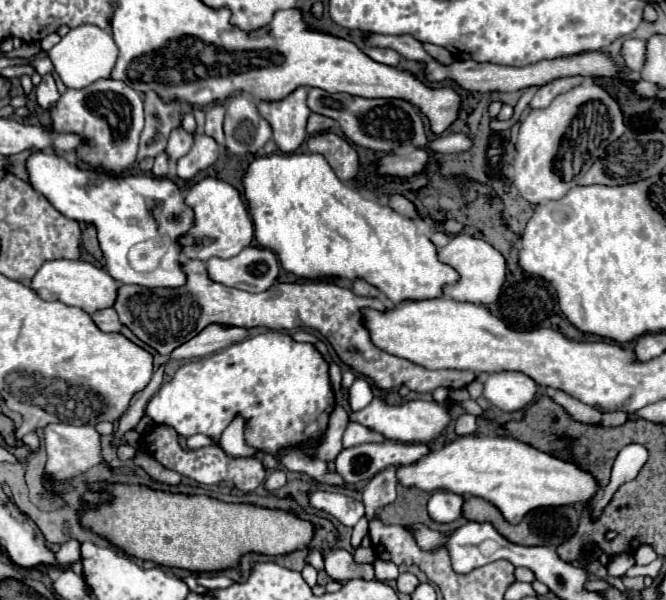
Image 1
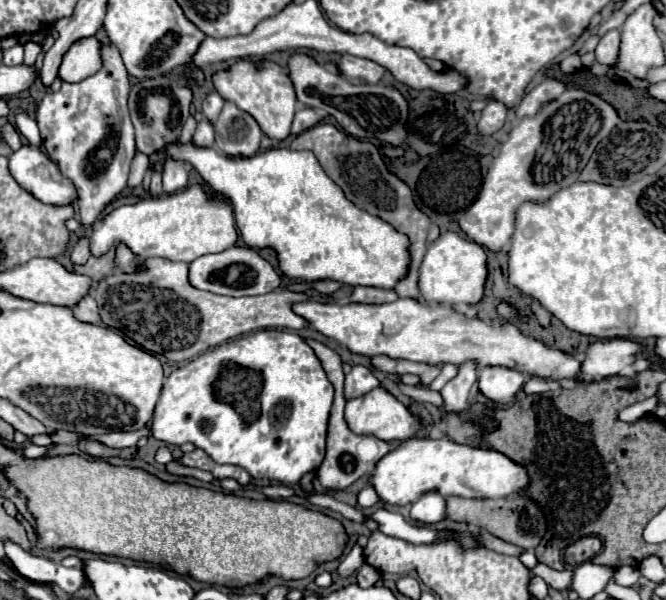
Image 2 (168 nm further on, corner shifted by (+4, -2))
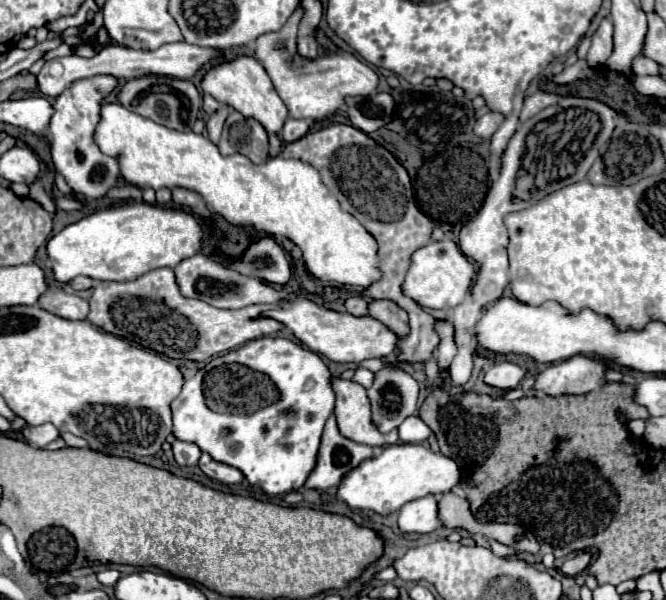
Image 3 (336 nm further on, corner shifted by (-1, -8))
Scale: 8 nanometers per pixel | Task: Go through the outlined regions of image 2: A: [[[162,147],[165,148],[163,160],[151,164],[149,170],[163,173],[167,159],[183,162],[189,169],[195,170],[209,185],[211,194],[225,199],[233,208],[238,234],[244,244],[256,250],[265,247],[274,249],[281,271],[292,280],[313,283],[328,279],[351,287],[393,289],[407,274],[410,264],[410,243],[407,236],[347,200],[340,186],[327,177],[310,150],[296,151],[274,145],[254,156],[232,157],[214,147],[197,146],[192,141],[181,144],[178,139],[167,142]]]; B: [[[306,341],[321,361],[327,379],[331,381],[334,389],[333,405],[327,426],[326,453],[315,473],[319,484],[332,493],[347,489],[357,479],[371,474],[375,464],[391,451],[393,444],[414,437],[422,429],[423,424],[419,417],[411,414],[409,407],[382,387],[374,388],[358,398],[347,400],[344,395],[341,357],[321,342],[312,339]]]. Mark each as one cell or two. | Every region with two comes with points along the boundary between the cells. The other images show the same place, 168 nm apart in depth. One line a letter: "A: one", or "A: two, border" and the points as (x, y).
A: one
B: two, border (347, 400), (344, 404), (343, 417), (352, 431), (356, 434), (374, 435), (392, 444)

